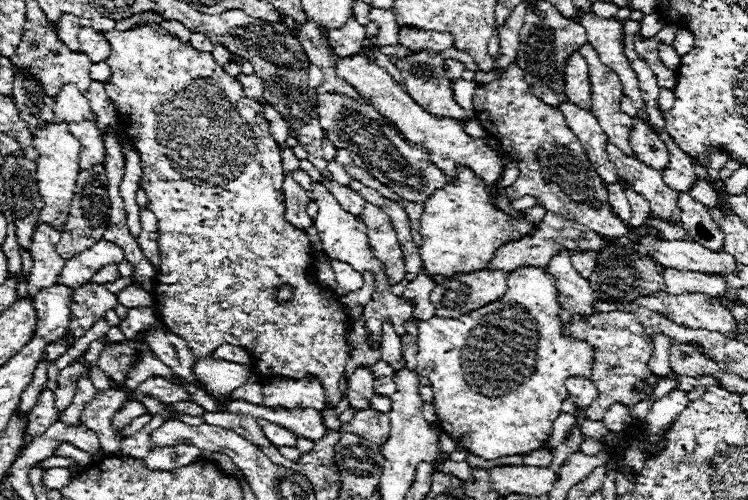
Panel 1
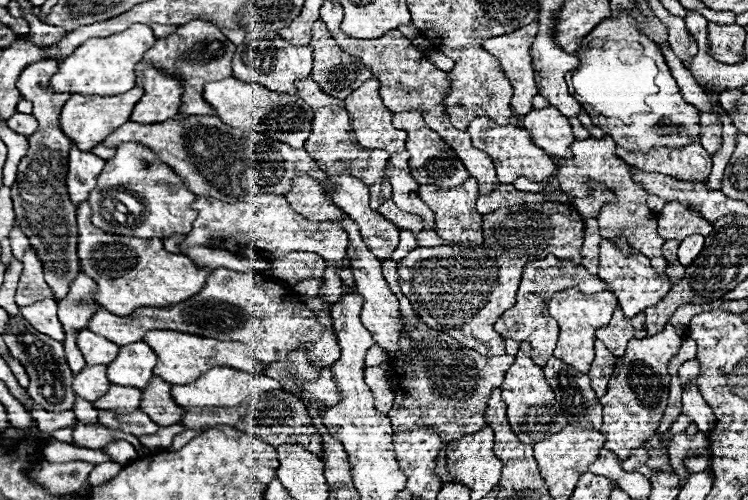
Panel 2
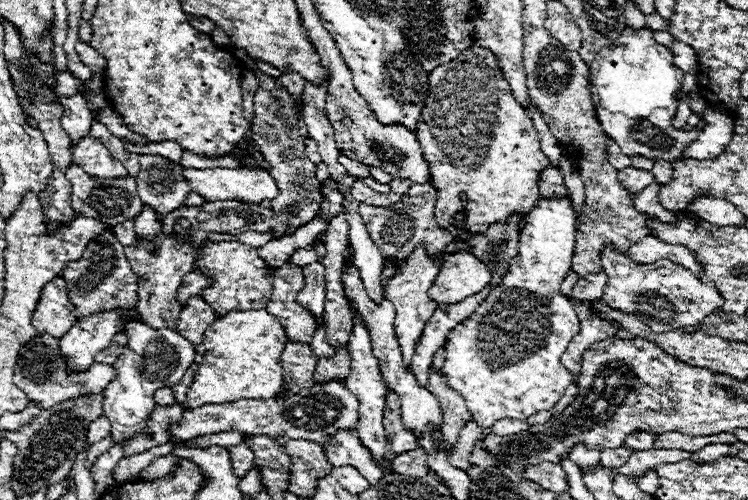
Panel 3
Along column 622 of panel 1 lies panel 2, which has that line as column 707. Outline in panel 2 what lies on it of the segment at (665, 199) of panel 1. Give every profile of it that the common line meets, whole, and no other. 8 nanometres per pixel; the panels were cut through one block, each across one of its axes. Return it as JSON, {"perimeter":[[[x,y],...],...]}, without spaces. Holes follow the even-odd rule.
{"perimeter":[[[690,144],[676,150],[658,148],[648,154],[628,152],[618,146],[616,154],[626,164],[640,170],[658,170],[660,174],[670,174],[672,178],[686,178],[688,182],[706,182],[712,170],[712,156],[700,144]]]}

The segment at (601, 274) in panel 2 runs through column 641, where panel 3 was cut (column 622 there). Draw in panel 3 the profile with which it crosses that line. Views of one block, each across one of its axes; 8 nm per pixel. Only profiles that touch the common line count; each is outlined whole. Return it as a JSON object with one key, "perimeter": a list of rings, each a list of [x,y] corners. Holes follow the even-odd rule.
{"perimeter":[[[604,246],[600,250],[600,262],[602,262],[602,266],[604,266],[604,270],[610,278],[608,284],[606,284],[602,302],[606,306],[610,306],[612,310],[622,310],[624,314],[638,316],[646,326],[650,326],[656,332],[694,326],[694,324],[700,322],[700,318],[704,318],[704,314],[712,314],[718,306],[722,306],[722,296],[718,294],[714,284],[700,282],[696,276],[692,276],[692,272],[688,272],[686,268],[682,268],[682,266],[670,262],[670,260],[658,260],[654,264],[636,264],[626,254],[616,252],[612,246]]]}

